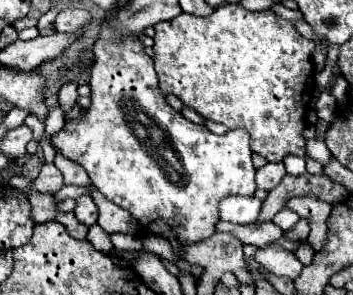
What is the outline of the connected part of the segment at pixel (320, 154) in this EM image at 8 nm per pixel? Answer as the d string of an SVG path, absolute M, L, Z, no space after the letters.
M314 136L314 138L310 138L306 142L306 156L312 158L312 160L316 160L316 162L320 162L322 166L328 164L330 160L334 160L334 156L328 150L328 146L326 146L326 142L324 142L322 136Z

